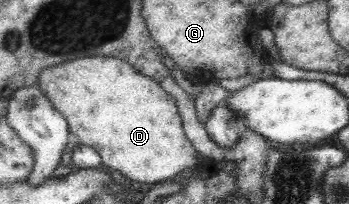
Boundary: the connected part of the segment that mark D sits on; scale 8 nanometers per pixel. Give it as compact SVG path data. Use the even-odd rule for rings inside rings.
M83 56L41 69L37 84L46 95L46 98L52 103L51 107L65 118L65 121L68 123L68 130L77 138L77 143L92 147L97 152L97 155L99 155L102 165L111 170L119 171L119 173L131 181L137 181L137 183L159 183L173 180L175 175L181 172L185 174L186 170L191 169L190 167L199 162L199 159L196 159L196 149L188 138L185 137L183 122L179 112L177 112L173 97L161 89L153 78L145 77L144 74L133 69L129 62L109 56Z

